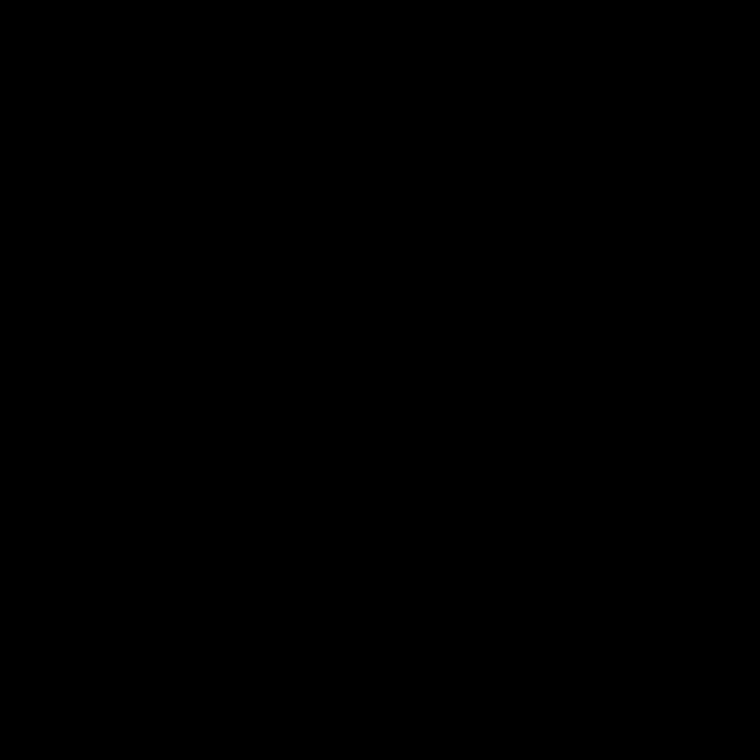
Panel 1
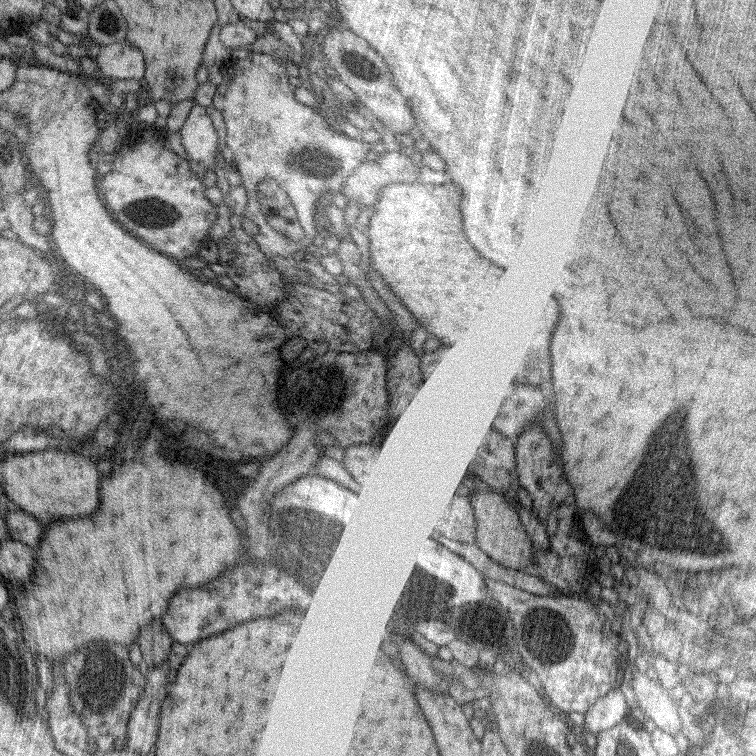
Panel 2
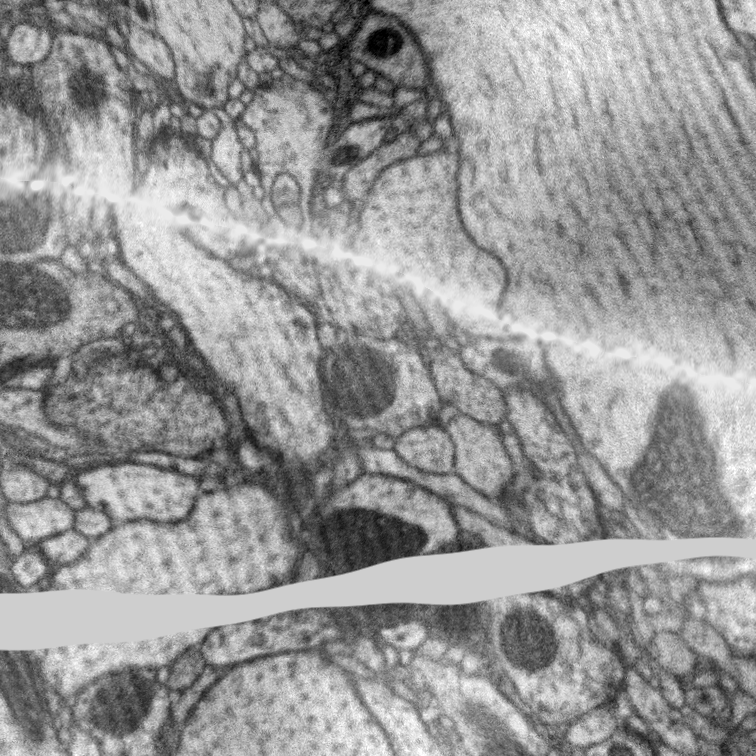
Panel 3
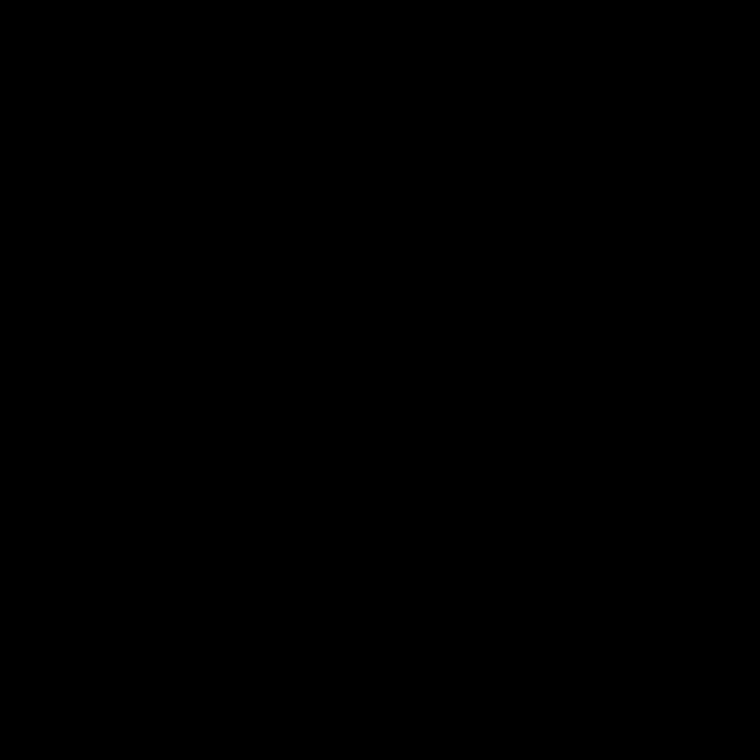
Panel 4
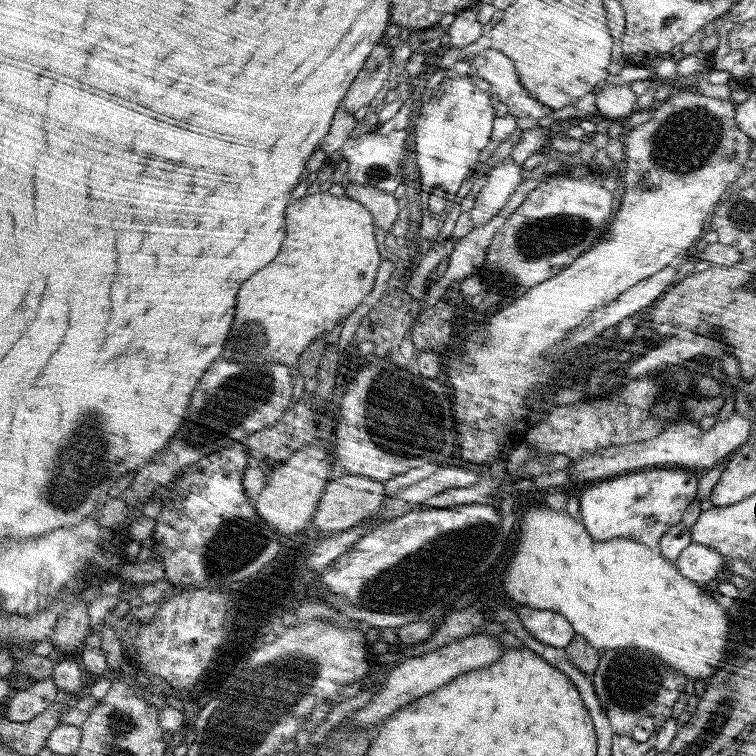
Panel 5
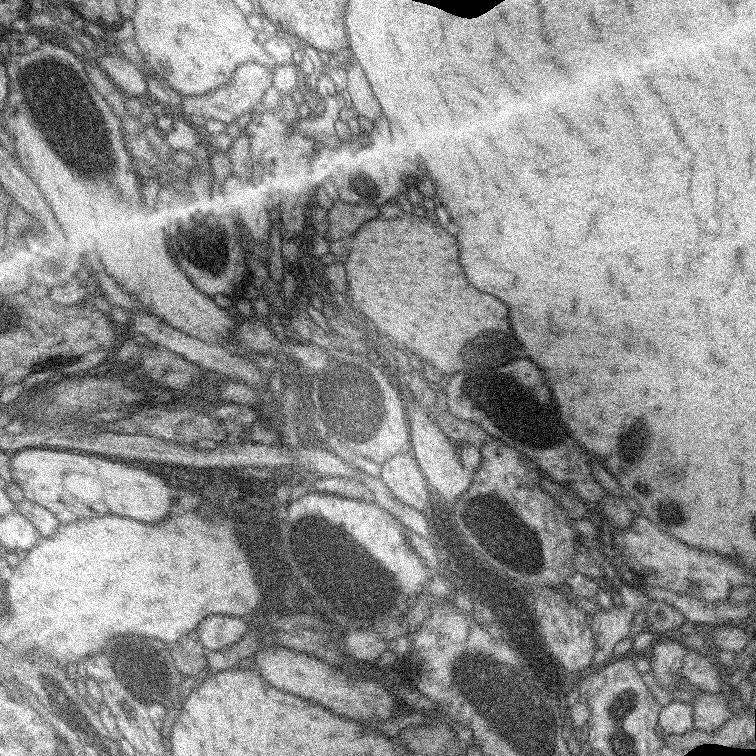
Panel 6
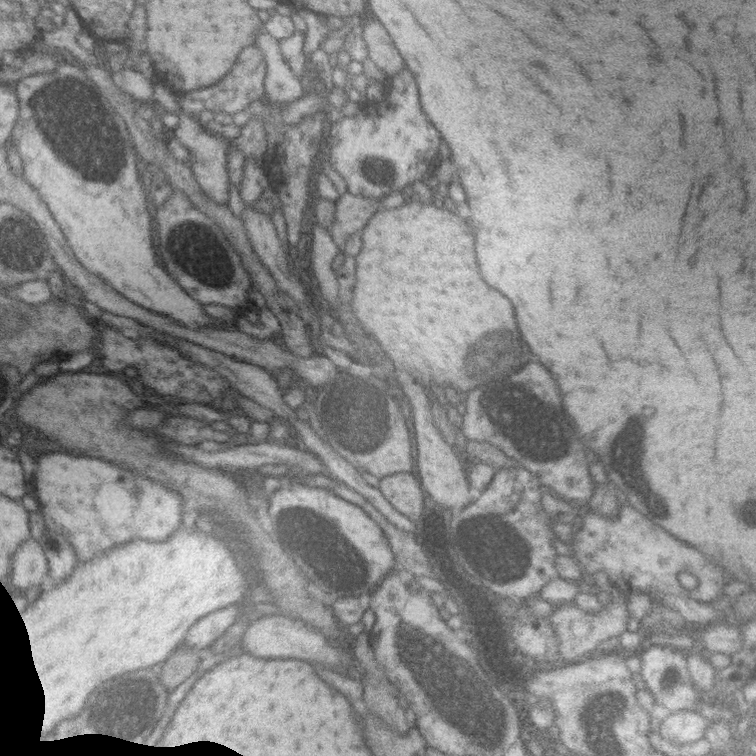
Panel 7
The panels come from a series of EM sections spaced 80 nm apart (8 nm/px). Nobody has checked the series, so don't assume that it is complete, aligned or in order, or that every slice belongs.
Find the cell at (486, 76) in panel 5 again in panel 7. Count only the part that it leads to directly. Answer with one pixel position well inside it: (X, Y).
(246, 84)

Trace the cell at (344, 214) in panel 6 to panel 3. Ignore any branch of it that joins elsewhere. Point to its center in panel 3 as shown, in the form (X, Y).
(361, 177)

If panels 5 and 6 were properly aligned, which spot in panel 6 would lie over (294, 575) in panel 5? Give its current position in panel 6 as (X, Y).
(458, 563)

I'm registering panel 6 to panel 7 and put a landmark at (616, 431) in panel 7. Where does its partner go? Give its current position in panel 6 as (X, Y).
(618, 428)

